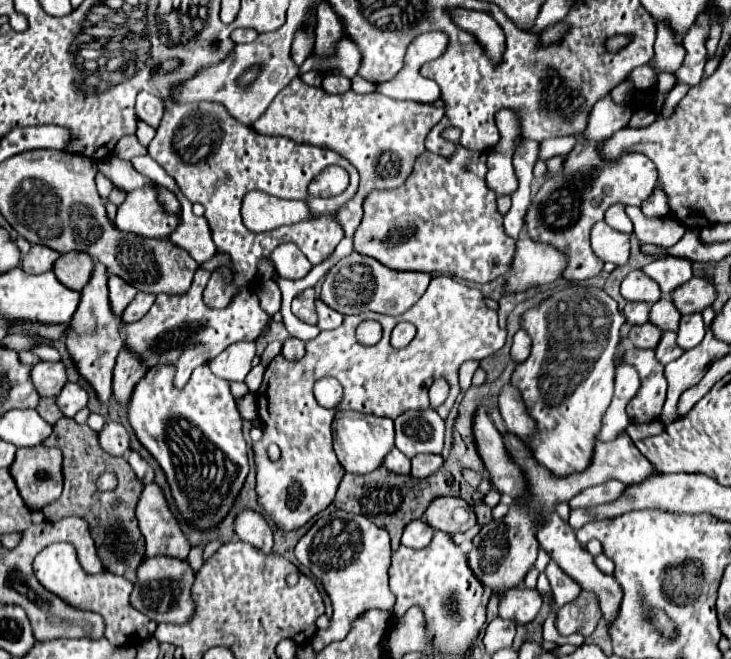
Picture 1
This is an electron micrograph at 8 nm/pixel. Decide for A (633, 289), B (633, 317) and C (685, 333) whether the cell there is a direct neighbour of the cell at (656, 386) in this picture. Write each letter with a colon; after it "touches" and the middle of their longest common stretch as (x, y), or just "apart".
A: apart
B: apart
C: apart

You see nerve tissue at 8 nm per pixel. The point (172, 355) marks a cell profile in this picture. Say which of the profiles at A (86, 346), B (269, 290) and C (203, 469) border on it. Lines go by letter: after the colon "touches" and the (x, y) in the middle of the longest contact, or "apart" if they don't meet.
A: touches (122, 335)
B: touches (259, 301)
C: touches (175, 372)

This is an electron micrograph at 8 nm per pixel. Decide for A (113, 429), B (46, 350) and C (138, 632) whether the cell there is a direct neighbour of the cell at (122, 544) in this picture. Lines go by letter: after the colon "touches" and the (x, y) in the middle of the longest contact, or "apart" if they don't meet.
A: touches (104, 450)
B: apart
C: touches (119, 575)

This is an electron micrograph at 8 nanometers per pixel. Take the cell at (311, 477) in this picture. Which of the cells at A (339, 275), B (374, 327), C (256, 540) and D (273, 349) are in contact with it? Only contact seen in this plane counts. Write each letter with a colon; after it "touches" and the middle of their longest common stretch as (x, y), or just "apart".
A: touches (391, 315)
B: touches (377, 341)
C: touches (265, 517)
D: touches (273, 358)

